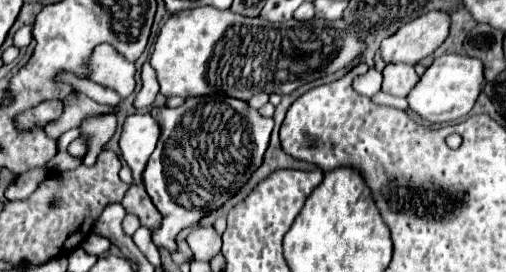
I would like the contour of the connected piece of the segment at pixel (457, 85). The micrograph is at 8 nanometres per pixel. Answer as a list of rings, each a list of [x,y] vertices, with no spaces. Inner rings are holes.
[[[444,54],[432,62],[432,66],[424,72],[420,82],[408,94],[408,104],[414,112],[430,122],[454,122],[466,116],[476,98],[484,88],[484,64],[478,58],[470,58],[466,54]]]

